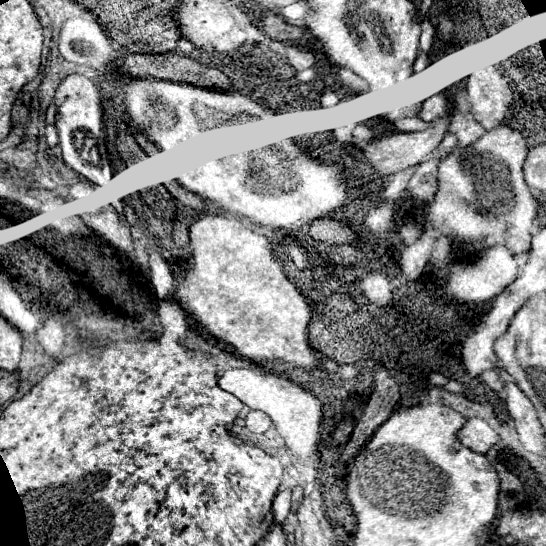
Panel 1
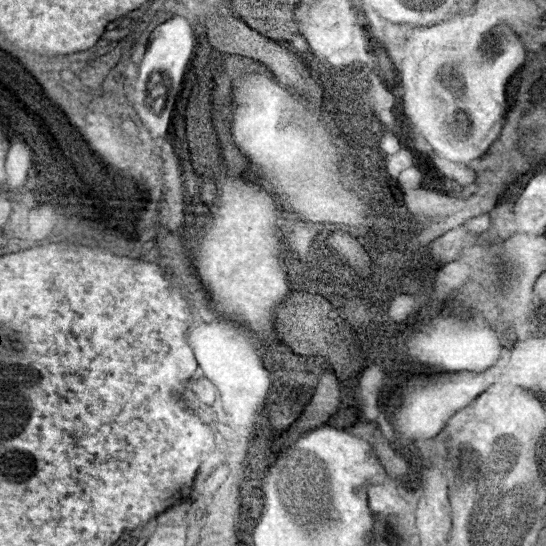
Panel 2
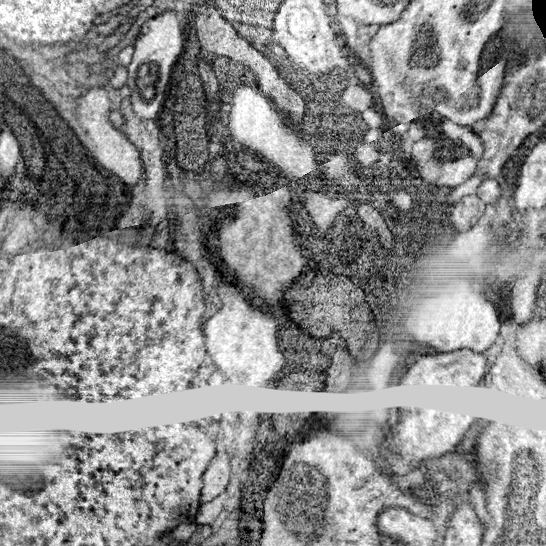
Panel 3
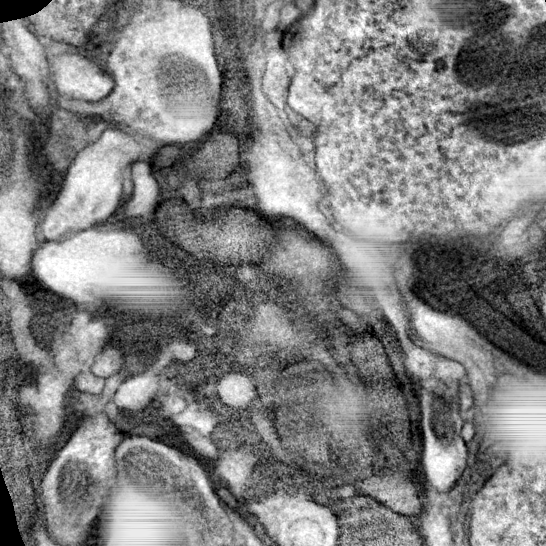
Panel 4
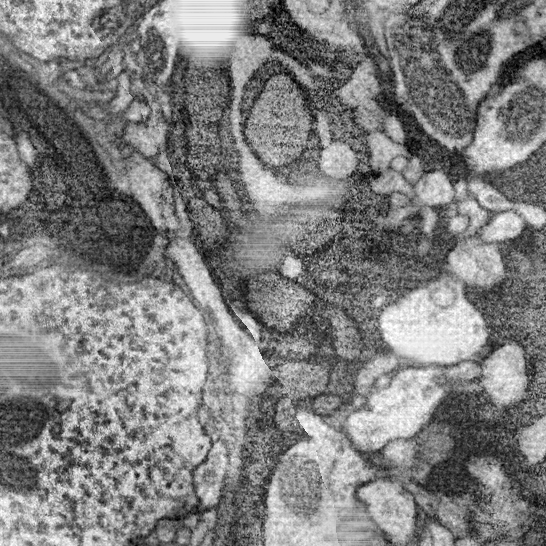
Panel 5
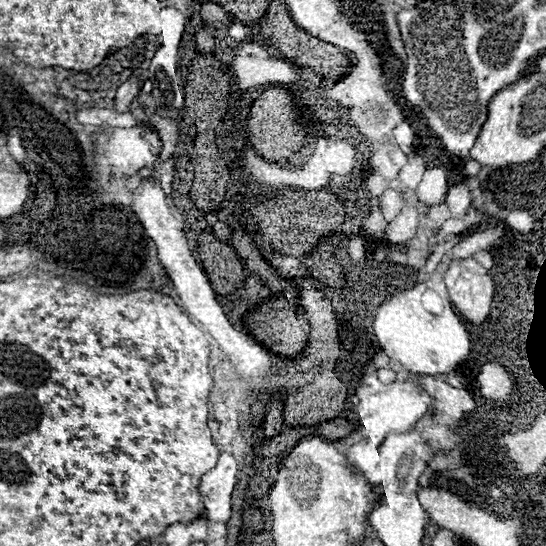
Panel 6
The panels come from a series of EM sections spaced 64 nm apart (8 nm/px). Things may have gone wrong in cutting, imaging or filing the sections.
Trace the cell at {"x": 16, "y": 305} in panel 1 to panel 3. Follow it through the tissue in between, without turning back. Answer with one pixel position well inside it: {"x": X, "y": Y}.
{"x": 8, "y": 154}

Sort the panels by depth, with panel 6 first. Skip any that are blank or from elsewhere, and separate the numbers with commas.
6, 5, 4, 3, 2, 1

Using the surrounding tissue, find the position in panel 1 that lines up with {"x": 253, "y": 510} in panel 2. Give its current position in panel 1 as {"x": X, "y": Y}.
{"x": 343, "y": 524}

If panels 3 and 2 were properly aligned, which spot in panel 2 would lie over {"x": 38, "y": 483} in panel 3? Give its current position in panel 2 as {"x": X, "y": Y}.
{"x": 30, "y": 469}

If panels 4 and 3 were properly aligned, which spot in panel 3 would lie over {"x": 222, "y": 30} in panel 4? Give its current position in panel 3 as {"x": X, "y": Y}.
{"x": 248, "y": 542}

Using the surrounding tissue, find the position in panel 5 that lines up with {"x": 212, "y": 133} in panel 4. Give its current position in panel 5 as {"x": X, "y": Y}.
{"x": 293, "y": 439}

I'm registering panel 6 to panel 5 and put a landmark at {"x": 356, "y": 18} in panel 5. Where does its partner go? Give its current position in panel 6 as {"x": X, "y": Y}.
{"x": 364, "y": 16}

